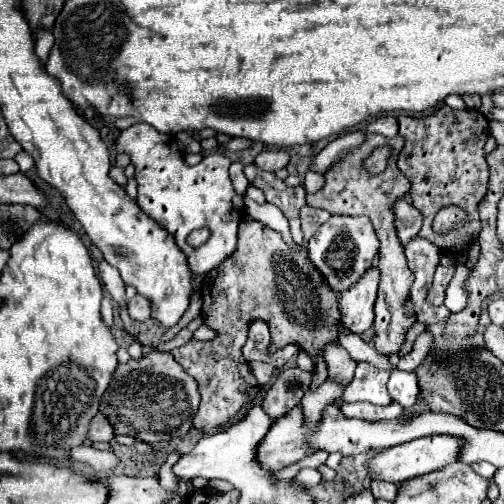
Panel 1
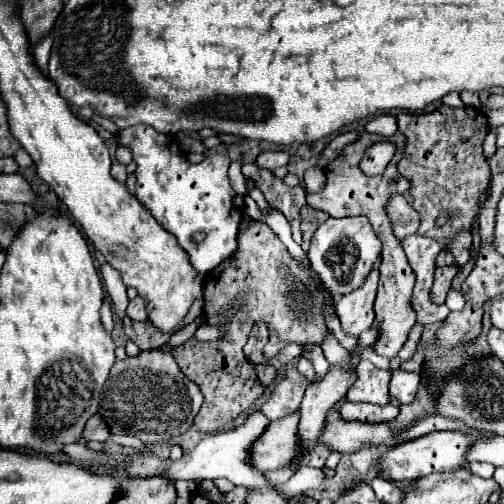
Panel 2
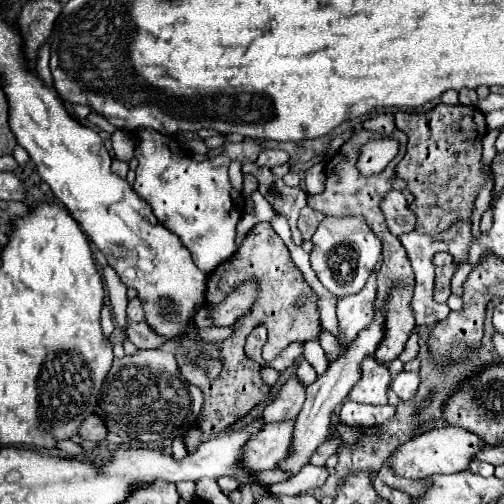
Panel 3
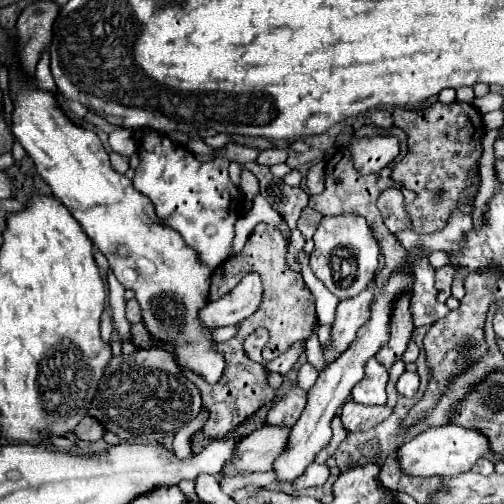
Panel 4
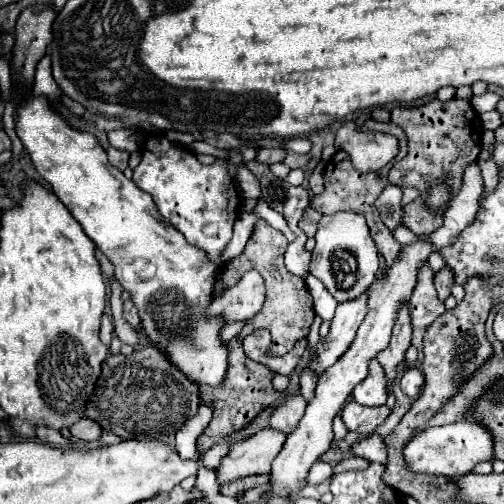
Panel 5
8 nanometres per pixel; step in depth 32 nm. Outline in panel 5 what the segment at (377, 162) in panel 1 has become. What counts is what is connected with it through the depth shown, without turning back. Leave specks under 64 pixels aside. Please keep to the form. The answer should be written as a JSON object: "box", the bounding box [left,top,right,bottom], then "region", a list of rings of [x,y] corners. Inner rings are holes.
{"box":[336,122,398,174],"region":[[[344,122],[336,132],[336,148],[350,154],[352,164],[368,174],[378,172],[398,154],[398,140],[390,134],[358,132],[354,122]]]}

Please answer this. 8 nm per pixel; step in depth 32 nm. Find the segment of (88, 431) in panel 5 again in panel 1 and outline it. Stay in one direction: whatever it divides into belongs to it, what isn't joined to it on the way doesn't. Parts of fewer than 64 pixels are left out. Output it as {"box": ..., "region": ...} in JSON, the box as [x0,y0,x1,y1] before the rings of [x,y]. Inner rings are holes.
{"box":[88,416,114,442],"region":[[[94,416],[92,418],[88,438],[92,442],[112,442],[114,440],[114,428],[112,428],[112,424],[108,424],[106,416]]]}

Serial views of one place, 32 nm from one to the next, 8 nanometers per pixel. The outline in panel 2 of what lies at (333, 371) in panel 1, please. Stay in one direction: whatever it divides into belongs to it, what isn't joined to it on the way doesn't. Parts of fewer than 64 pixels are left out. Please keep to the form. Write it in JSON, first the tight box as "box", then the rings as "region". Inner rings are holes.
{"box":[322,336,348,364],"region":[[[328,336],[324,342],[322,342],[322,350],[324,350],[324,356],[326,360],[332,364],[340,364],[340,360],[348,360],[348,350],[344,350],[340,346],[340,342],[334,338],[334,336]]]}

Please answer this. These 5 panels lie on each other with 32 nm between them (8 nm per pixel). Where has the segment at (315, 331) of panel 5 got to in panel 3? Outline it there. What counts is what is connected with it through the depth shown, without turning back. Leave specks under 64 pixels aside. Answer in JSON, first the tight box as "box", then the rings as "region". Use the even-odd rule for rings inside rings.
{"box":[303,340,329,375],"region":[[[312,340],[310,342],[306,342],[303,346],[303,355],[305,359],[312,364],[318,375],[323,374],[329,366],[329,361],[326,358],[325,352],[320,346],[319,341]]]}

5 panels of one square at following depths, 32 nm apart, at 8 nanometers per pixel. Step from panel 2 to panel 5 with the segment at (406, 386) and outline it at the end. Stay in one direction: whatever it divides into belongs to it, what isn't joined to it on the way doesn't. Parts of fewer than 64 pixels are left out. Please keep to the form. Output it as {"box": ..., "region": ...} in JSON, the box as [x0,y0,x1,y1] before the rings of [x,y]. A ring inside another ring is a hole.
{"box":[400,368,424,398],"region":[[[414,368],[414,370],[406,370],[404,376],[400,378],[400,390],[402,390],[406,396],[412,396],[412,398],[414,398],[414,396],[418,394],[422,382],[424,382],[424,378],[422,378],[422,374],[420,374],[416,368]]]}

